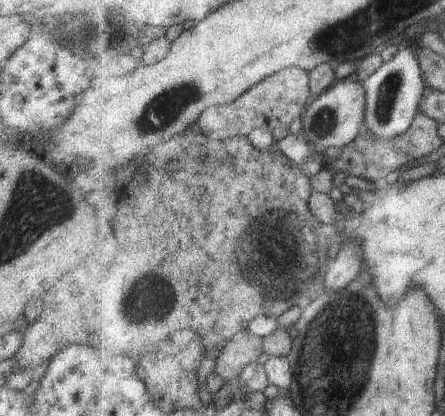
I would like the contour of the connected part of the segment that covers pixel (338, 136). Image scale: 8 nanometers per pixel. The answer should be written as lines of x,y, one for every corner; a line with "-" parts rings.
353,78
332,84
317,100
309,105
303,116
301,135
312,142
321,151
329,148
349,146
366,126
366,88
363,82

